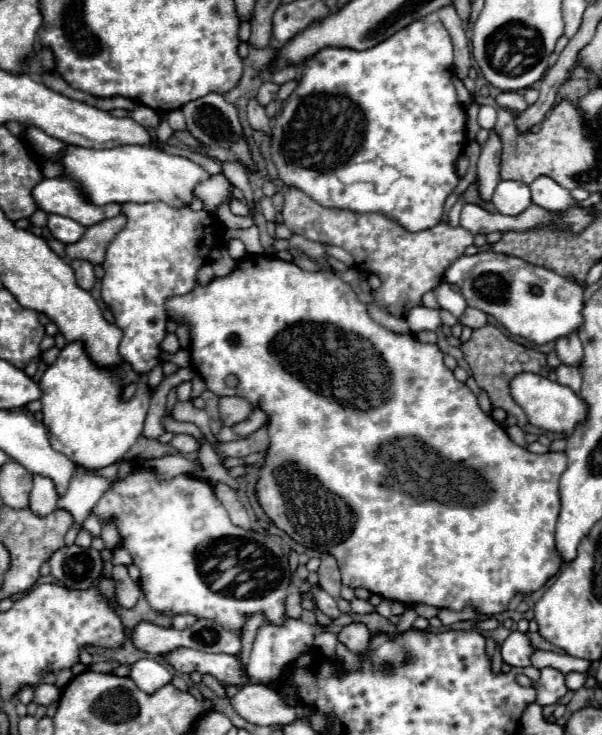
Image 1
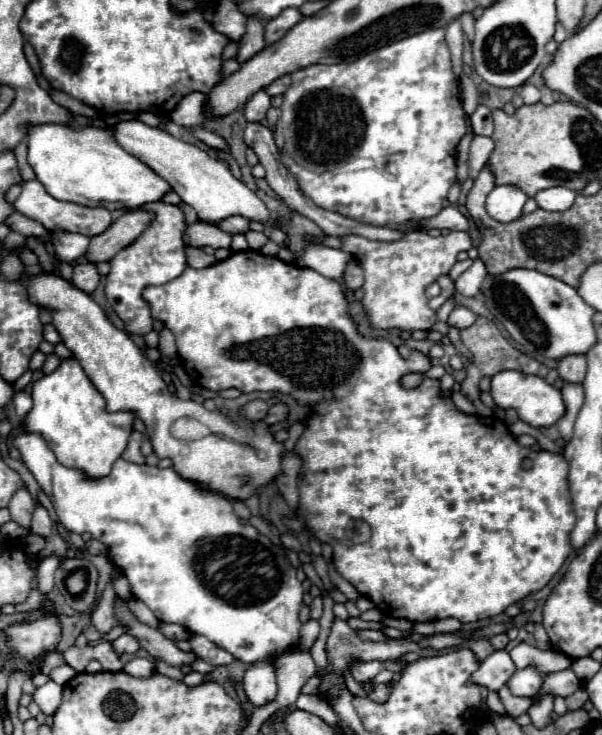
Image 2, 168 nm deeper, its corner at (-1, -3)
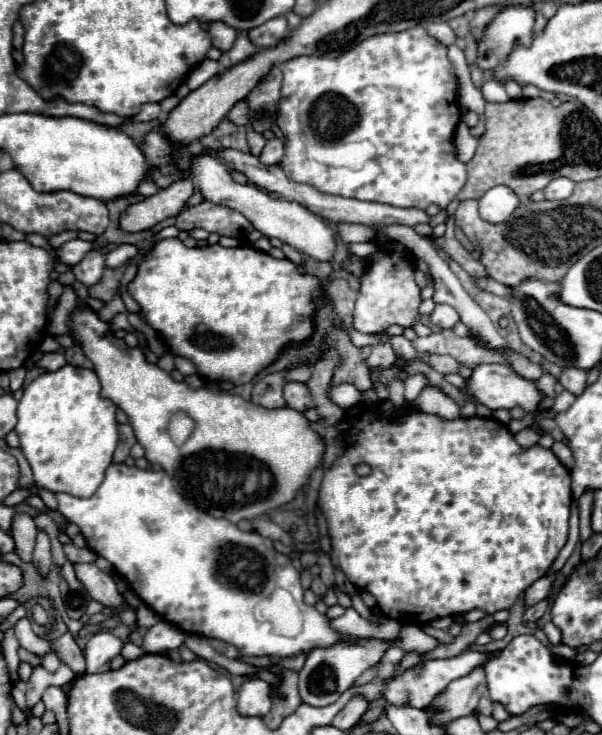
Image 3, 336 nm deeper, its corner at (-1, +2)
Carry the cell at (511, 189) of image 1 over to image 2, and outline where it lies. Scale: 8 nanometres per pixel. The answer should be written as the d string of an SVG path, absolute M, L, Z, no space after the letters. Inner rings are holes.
M505 184L505 186L495 186L491 190L485 208L489 216L495 218L497 222L513 222L521 216L525 202L527 202L527 194L521 188L513 184Z

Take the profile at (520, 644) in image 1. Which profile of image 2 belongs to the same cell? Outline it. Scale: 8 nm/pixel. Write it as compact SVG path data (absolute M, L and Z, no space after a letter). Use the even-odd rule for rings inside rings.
M495 650L481 666L479 670L471 676L469 682L479 684L479 686L487 686L489 690L499 690L513 674L515 674L517 666L511 660L507 650Z

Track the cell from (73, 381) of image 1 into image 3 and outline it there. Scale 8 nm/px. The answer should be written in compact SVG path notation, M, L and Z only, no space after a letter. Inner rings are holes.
M65 365L59 371L41 373L35 381L31 381L17 405L15 431L21 441L21 451L33 469L35 485L51 493L69 493L83 499L93 497L103 481L105 469L111 465L111 457L119 441L115 409L117 407L111 399L101 397L99 379L91 369Z

